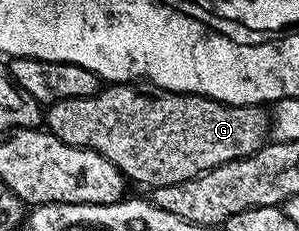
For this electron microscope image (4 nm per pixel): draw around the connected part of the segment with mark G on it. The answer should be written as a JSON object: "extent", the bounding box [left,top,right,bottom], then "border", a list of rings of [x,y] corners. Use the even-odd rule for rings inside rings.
{"extent":[45,84,273,188],"border":[[[111,84],[106,88],[100,88],[93,96],[52,102],[45,110],[46,129],[50,130],[53,136],[57,136],[57,140],[61,140],[65,144],[76,146],[82,150],[92,150],[101,156],[105,156],[105,160],[112,162],[122,172],[124,178],[130,180],[132,183],[140,182],[141,185],[147,186],[146,188],[181,184],[185,180],[196,178],[197,175],[209,172],[221,164],[229,164],[233,160],[249,156],[268,141],[269,135],[273,130],[272,115],[261,106],[230,106],[229,104],[218,102],[212,98],[206,98],[200,94],[176,94],[174,92],[151,92],[155,94],[146,94],[145,91],[138,90],[137,87],[138,85],[135,84]]]}

